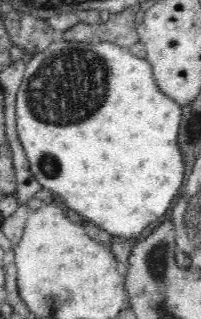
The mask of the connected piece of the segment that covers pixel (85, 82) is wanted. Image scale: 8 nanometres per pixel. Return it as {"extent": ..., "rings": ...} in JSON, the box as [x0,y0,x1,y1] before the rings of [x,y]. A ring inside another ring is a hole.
{"extent":[16,41,185,239],"rings":[[[107,41],[94,42],[67,42],[52,43],[35,55],[26,58],[26,70],[16,94],[16,124],[19,141],[25,149],[27,161],[31,165],[31,173],[37,179],[37,183],[53,193],[57,193],[69,207],[69,212],[74,211],[85,223],[96,225],[104,229],[111,236],[121,236],[125,239],[137,237],[143,233],[150,223],[155,223],[159,217],[167,215],[173,199],[177,197],[181,183],[184,184],[185,164],[177,134],[180,126],[182,107],[170,100],[164,93],[158,91],[158,85],[154,83],[152,65],[146,58],[139,58],[129,52],[128,48],[119,47]]]}

